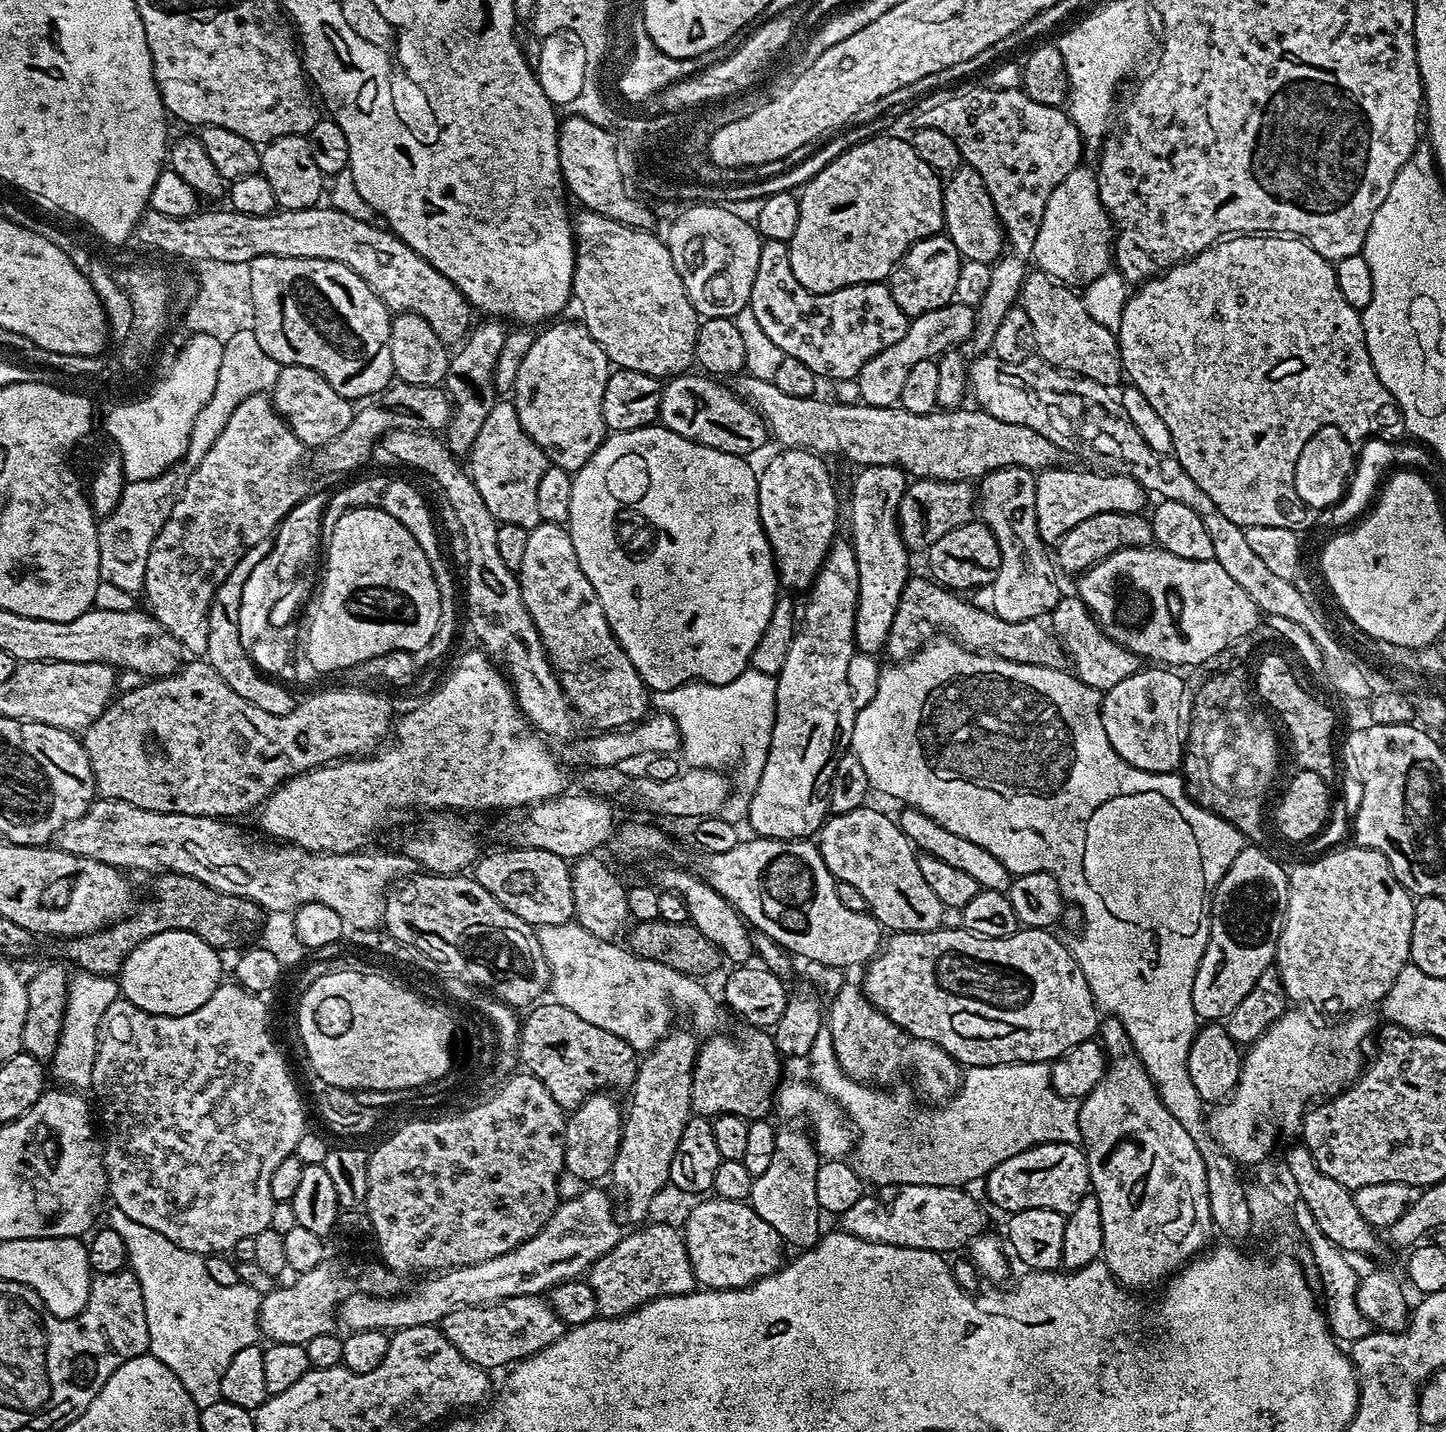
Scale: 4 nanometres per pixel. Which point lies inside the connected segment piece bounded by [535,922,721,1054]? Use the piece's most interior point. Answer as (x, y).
(605, 983)

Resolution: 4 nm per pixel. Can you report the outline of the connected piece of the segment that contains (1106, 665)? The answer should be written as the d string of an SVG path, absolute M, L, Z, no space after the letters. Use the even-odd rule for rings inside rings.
M1061 595L1058 606L1050 613L1050 627L1060 637L1070 664L1072 660L1071 671L1083 684L1098 688L1101 693L1109 692L1111 688L1118 686L1118 682L1122 682L1122 678L1130 678L1130 674L1139 672L1142 667L1141 657L1135 656L1104 633L1104 629L1079 595Z

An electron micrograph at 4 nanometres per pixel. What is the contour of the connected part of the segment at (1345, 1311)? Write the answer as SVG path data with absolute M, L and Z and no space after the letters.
M1295 1199L1290 1207L1292 1209L1293 1227L1297 1233L1301 1232L1310 1248L1314 1266L1323 1286L1322 1290L1327 1299L1324 1302L1324 1309L1325 1315L1328 1317L1329 1328L1337 1341L1346 1344L1356 1343L1372 1331L1371 1323L1357 1306L1356 1289L1360 1283L1360 1274L1350 1264L1349 1260L1351 1259L1347 1256L1347 1253L1336 1247L1334 1242L1319 1229L1318 1222L1315 1221L1314 1214L1310 1211L1310 1206L1304 1200Z

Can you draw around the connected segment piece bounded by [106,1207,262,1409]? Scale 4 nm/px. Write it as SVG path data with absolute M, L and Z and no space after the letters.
M113 1207L109 1212L107 1227L114 1229L122 1237L122 1242L126 1242L127 1267L142 1286L142 1302L146 1306L148 1352L158 1358L158 1362L174 1370L178 1382L182 1382L186 1394L190 1394L196 1408L214 1406L214 1402L220 1400L222 1373L226 1371L226 1366L230 1366L234 1354L238 1354L238 1350L246 1350L246 1346L261 1339L261 1292L242 1283L218 1286L218 1282L210 1279L205 1257L197 1252L182 1250L182 1246L174 1246L174 1242L170 1242L166 1234L158 1234L158 1230L150 1230L150 1226L142 1226L142 1222L126 1218L122 1210Z

